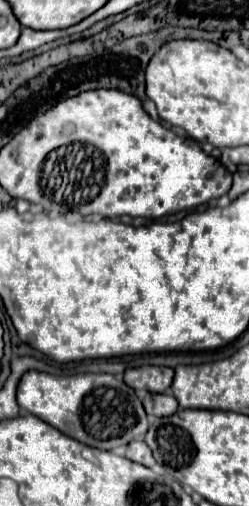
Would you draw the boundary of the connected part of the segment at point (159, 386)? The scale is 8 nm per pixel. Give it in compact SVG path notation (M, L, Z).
M152 365L128 369L124 373L124 381L132 389L146 389L150 393L168 391L170 385L172 385L172 377L174 377L174 369L170 369L170 367L152 367Z

